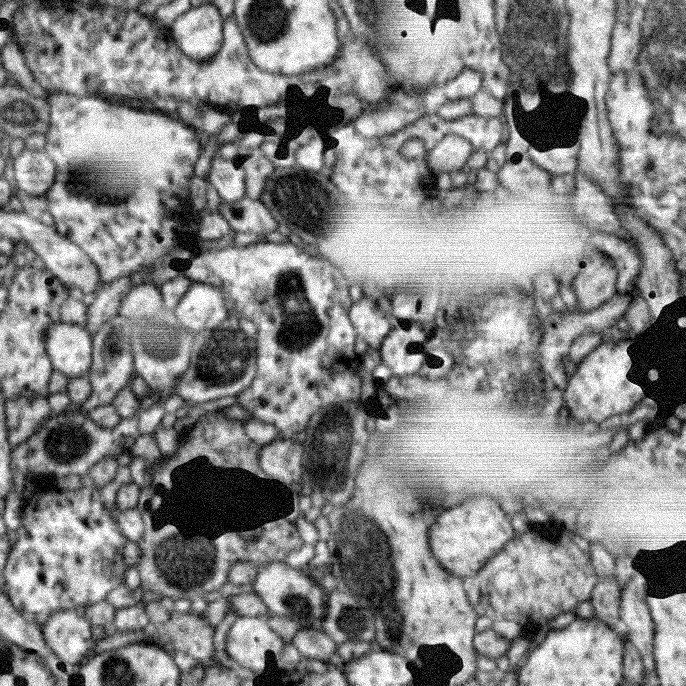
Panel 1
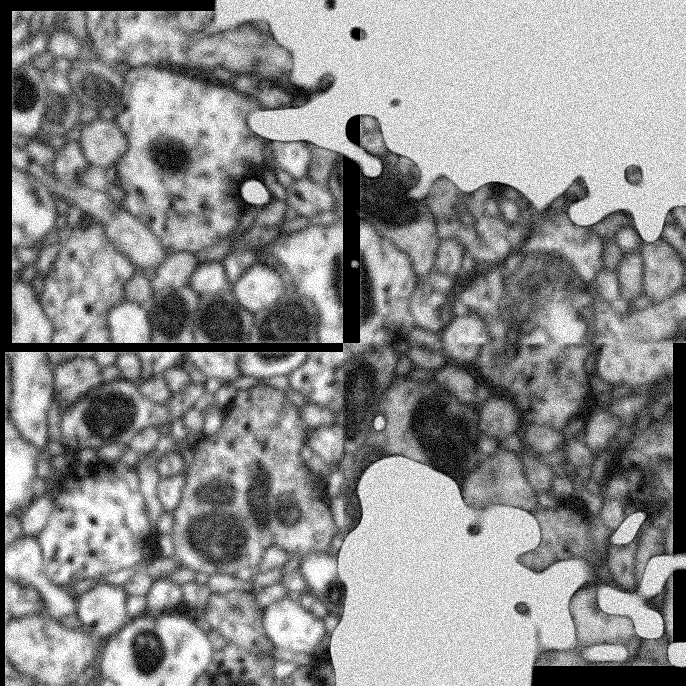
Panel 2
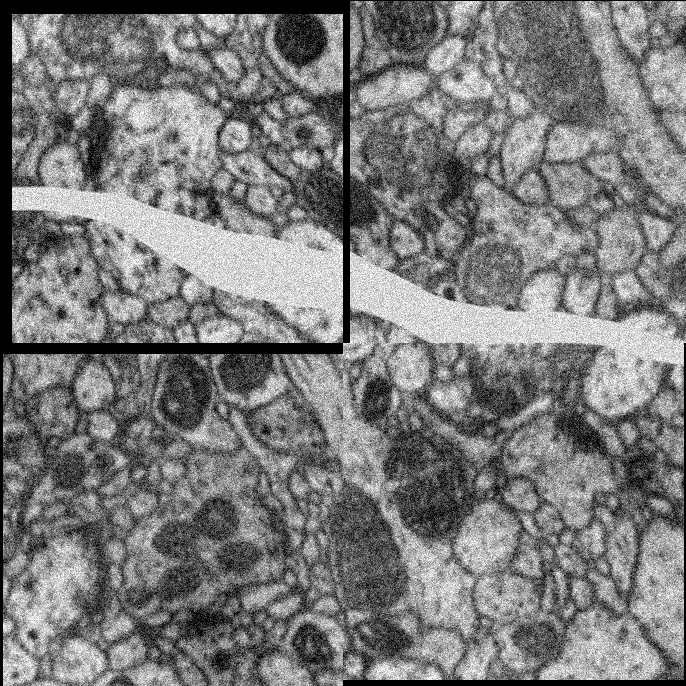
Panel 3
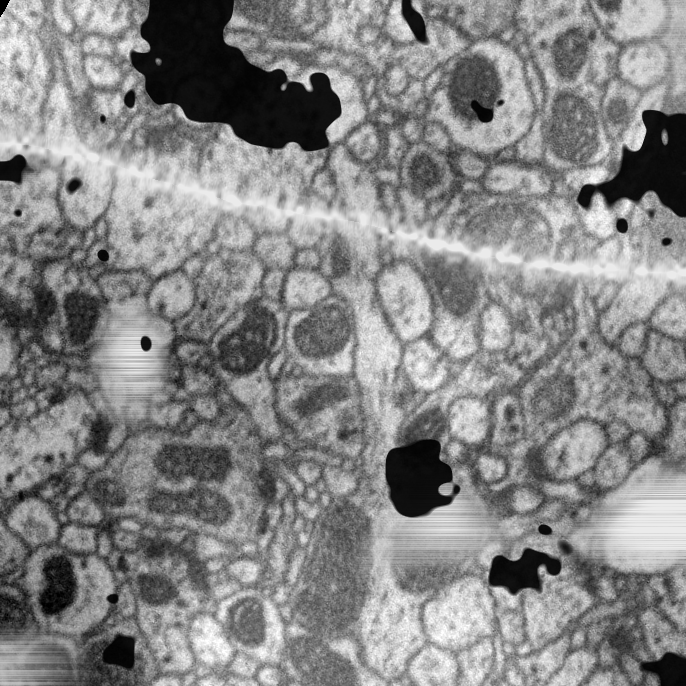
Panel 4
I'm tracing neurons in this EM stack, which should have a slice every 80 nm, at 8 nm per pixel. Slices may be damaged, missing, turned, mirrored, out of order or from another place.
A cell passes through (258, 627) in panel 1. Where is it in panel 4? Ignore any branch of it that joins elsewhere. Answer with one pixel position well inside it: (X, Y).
(213, 648)

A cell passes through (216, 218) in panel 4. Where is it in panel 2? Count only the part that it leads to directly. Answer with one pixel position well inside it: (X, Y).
(90, 277)

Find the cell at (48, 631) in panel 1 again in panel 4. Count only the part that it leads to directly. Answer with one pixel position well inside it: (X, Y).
(32, 519)

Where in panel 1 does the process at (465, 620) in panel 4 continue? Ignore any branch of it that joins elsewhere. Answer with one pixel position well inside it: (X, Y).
(463, 539)

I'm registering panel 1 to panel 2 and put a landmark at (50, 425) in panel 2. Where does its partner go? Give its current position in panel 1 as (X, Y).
(8, 457)

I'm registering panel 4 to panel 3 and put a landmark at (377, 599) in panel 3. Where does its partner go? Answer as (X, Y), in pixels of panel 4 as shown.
(319, 624)

